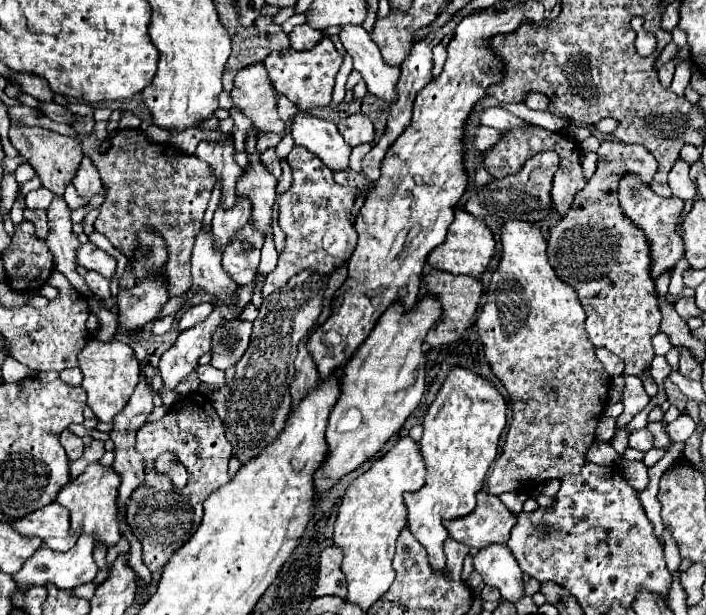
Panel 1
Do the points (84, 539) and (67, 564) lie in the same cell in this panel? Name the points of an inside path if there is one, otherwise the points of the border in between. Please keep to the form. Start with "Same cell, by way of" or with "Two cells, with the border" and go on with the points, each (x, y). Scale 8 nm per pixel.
Same cell, by way of (82, 554)

